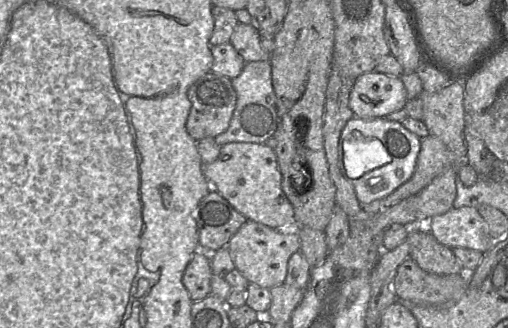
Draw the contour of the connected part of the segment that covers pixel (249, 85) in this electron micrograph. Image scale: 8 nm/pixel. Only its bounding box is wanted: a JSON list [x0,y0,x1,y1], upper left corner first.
[215,61,277,146]

